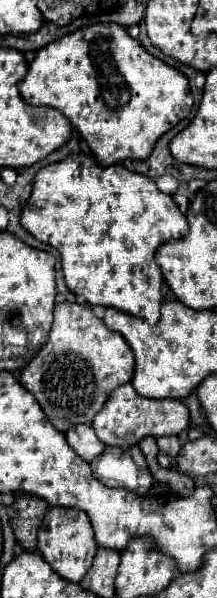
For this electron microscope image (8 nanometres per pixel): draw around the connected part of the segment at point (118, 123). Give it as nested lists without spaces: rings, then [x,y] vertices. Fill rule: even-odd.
[[[91,24],[49,42],[35,52],[25,78],[17,84],[17,88],[23,100],[31,106],[59,108],[69,118],[73,128],[77,128],[77,132],[85,138],[89,150],[101,166],[119,164],[125,158],[147,158],[159,136],[173,128],[179,120],[187,118],[193,106],[187,76],[157,56],[149,54],[141,42],[131,38],[119,24]],[[123,94],[127,96],[125,102],[119,100]]]

